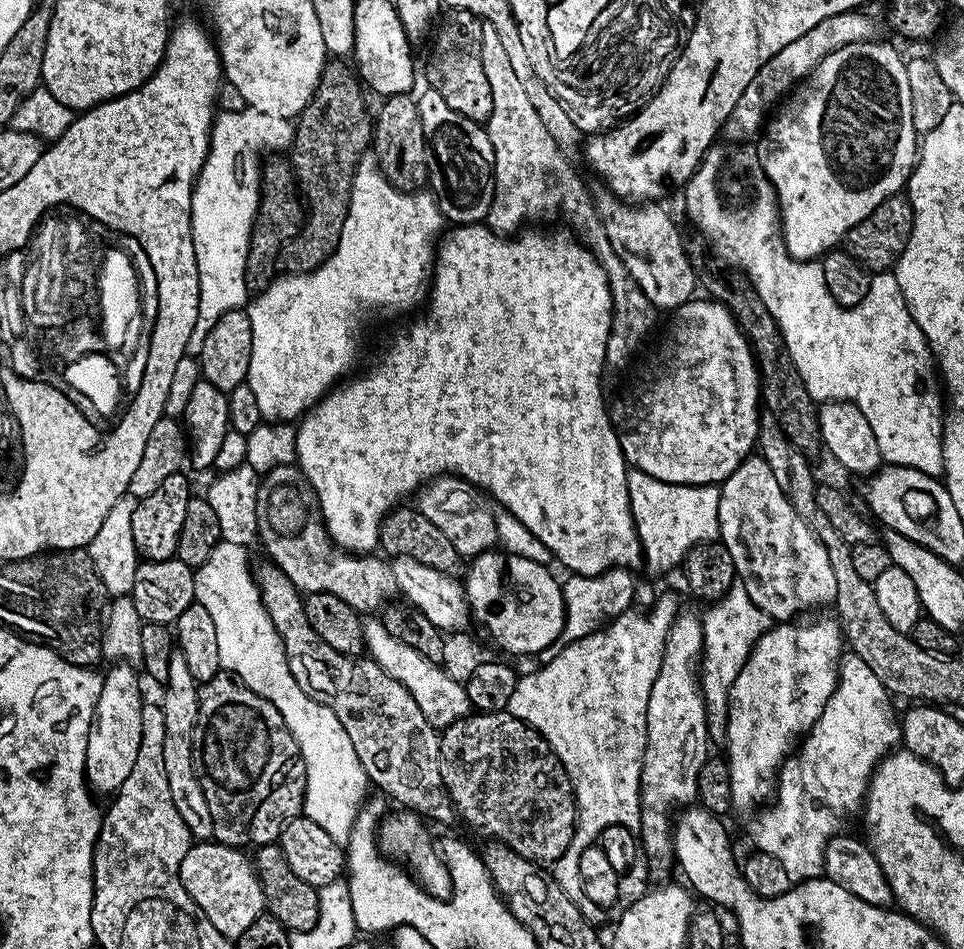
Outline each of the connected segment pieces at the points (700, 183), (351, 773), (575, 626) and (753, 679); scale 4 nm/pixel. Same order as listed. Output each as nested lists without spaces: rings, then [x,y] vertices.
[[[720,146],[709,148],[704,153],[700,167],[682,188],[684,208],[688,211],[689,218],[700,227],[699,235],[711,245],[721,261],[724,259],[728,266],[747,276],[754,290],[758,290],[758,298],[766,302],[766,310],[774,314],[774,322],[778,322],[782,330],[792,365],[798,370],[812,399],[817,402],[847,402],[858,406],[862,414],[866,414],[866,422],[870,422],[874,438],[878,438],[881,461],[939,477],[944,470],[942,442],[946,408],[945,405],[940,405],[942,392],[938,387],[938,365],[932,347],[910,314],[895,275],[891,271],[875,273],[871,277],[866,298],[862,298],[862,302],[853,308],[842,308],[830,290],[826,290],[826,278],[822,274],[820,260],[795,260],[788,254],[788,249],[784,246],[784,233],[780,230],[780,206],[776,199],[776,189],[764,176],[759,159],[751,158],[744,164],[744,180],[748,183],[746,192],[754,198],[748,212],[743,212],[739,206],[727,208],[724,205],[724,200],[716,189],[716,179],[721,179],[722,173],[717,165],[725,155],[725,149]]]
[[[223,539],[218,546],[214,546],[214,554],[210,554],[210,558],[206,558],[201,568],[195,569],[194,572],[195,603],[206,606],[210,619],[214,621],[214,631],[218,633],[218,658],[221,669],[231,672],[240,683],[269,700],[278,710],[278,714],[282,714],[294,742],[298,742],[306,766],[303,815],[318,822],[318,826],[322,826],[322,830],[326,830],[326,834],[330,834],[334,842],[338,842],[341,846],[347,845],[356,816],[369,795],[367,794],[368,788],[370,789],[368,775],[364,772],[362,762],[358,762],[358,754],[354,754],[354,742],[350,742],[350,734],[346,734],[342,722],[338,722],[338,714],[334,714],[332,708],[322,706],[322,702],[314,702],[314,698],[307,696],[302,686],[294,682],[294,674],[290,674],[290,666],[286,662],[284,644],[280,640],[270,614],[260,601],[260,587],[256,584],[250,564],[248,568],[248,552],[244,548],[247,547],[243,543]]]
[[[608,569],[602,575],[584,576],[571,573],[565,585],[562,586],[564,598],[564,626],[559,632],[559,637],[550,646],[546,646],[536,654],[540,664],[549,664],[562,652],[567,645],[589,636],[592,632],[599,631],[608,621],[616,619],[627,612],[633,605],[633,588],[635,577],[629,569]]]
[[[832,618],[831,620],[816,620],[813,624],[796,623],[800,622],[780,622],[775,626],[769,627],[768,631],[763,632],[760,639],[756,641],[756,645],[752,647],[752,655],[749,656],[748,661],[742,666],[742,670],[734,678],[732,689],[728,691],[728,727],[726,729],[728,752],[726,751],[726,759],[728,769],[730,770],[730,782],[732,783],[732,807],[737,813],[739,811],[748,812],[755,804],[762,803],[764,799],[767,801],[773,795],[780,765],[792,755],[794,749],[797,747],[798,741],[812,729],[814,722],[818,722],[818,718],[822,714],[826,702],[832,697],[836,689],[838,661],[846,648],[846,641],[842,635],[842,629],[839,623]]]

